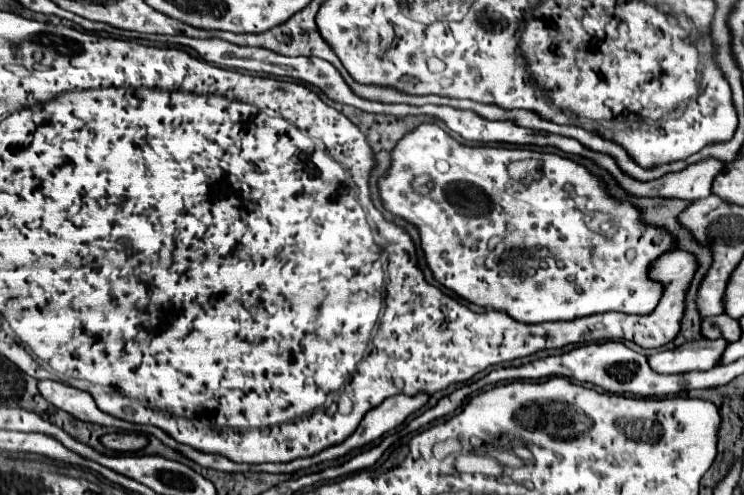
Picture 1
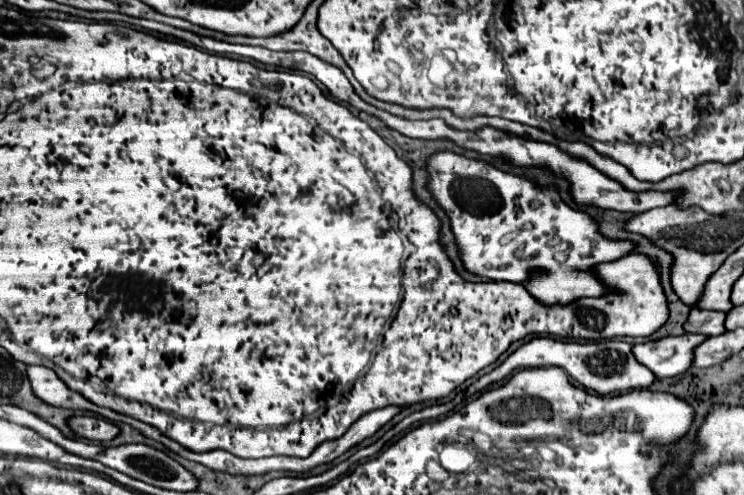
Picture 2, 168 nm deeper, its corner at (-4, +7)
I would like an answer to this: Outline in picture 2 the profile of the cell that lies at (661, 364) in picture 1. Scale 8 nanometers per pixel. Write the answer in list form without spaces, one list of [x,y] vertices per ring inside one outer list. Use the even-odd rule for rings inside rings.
[[[697,334],[665,336],[661,340],[635,344],[631,350],[637,362],[649,368],[655,374],[655,378],[661,380],[683,374],[693,362],[695,344],[701,344],[703,340],[705,336]]]

